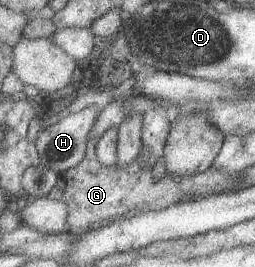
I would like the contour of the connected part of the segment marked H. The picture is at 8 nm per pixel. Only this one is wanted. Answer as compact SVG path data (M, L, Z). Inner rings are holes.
M91 103L77 113L61 112L50 119L48 127L38 133L34 141L39 149L40 163L64 175L70 168L80 165L87 156L87 145L101 109Z

